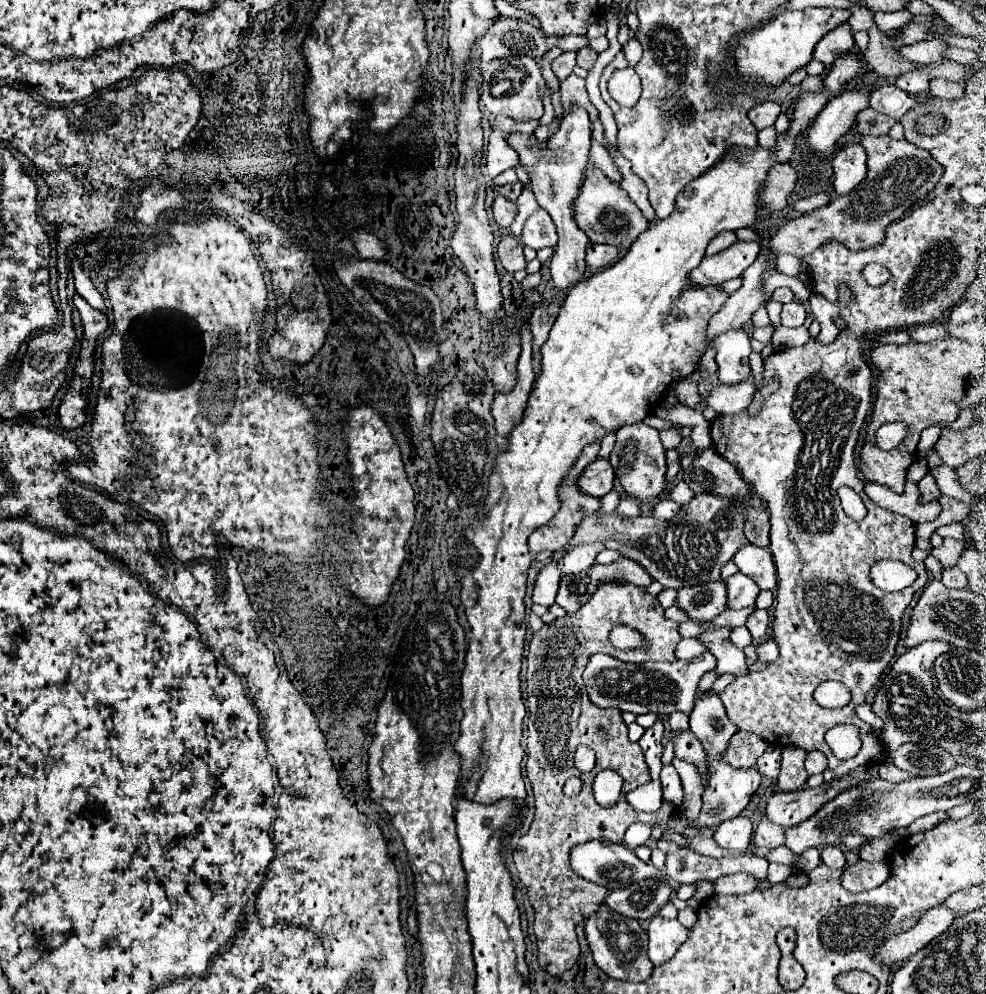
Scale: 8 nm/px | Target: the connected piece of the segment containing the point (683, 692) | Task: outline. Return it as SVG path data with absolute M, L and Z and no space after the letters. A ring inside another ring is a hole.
M705 652L689 662L643 662L643 664L627 664L619 662L607 654L593 654L583 672L583 680L589 692L589 698L599 708L617 708L621 712L633 714L661 714L667 716L671 712L691 712L697 696L697 684L701 676L717 666L717 660L711 652Z

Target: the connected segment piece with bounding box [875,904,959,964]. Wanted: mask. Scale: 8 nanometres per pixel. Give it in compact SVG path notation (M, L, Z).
M945 904L927 910L927 914L923 914L923 918L915 924L915 928L903 934L895 934L885 944L881 944L875 952L875 960L883 964L897 964L909 960L915 952L925 948L933 938L943 934L957 916L959 914L951 912L951 908L947 908Z

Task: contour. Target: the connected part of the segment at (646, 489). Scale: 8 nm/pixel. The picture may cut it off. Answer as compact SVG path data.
M645 422L629 424L617 430L617 442L611 452L611 464L623 490L641 502L641 514L649 516L651 508L659 502L659 494L665 490L665 448L659 440L659 432Z

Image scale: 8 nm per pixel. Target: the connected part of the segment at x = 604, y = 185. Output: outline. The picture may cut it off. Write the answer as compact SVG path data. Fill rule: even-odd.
M587 166L585 170L585 182L581 188L579 198L575 200L575 220L579 228L583 228L591 242L607 242L615 244L619 250L629 248L641 232L649 228L647 218L643 212L629 200L629 196L619 188L617 182L611 182L603 172L599 172L593 166Z

